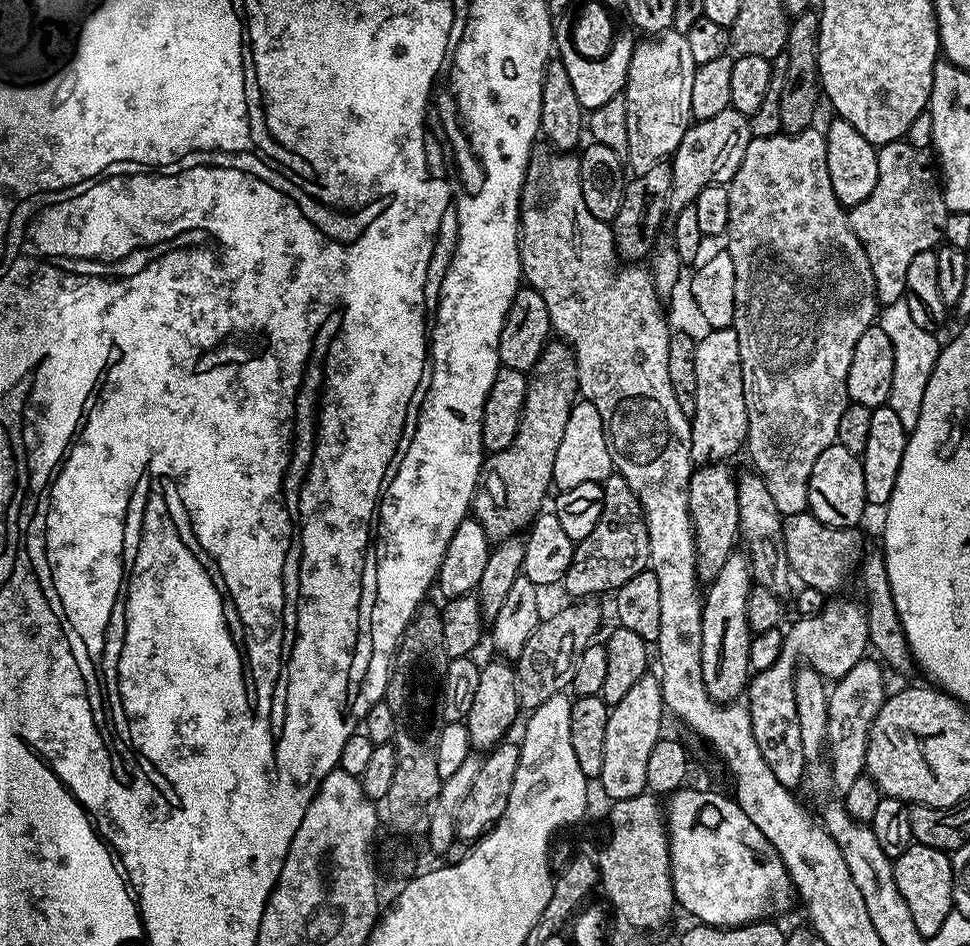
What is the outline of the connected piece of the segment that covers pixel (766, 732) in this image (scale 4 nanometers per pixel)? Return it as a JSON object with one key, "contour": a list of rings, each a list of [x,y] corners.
{"contour":[[[832,598],[818,614],[799,617],[784,637],[782,654],[778,662],[766,670],[755,673],[749,679],[746,689],[746,703],[750,710],[750,722],[754,730],[754,742],[766,758],[766,766],[774,773],[774,778],[782,786],[796,790],[806,780],[806,765],[802,754],[802,730],[798,730],[798,706],[794,702],[794,678],[796,669],[801,667],[800,656],[805,656],[811,667],[820,671],[820,675],[835,682],[850,670],[859,660],[865,659],[869,651],[868,614],[863,603],[855,604],[852,600]]]}

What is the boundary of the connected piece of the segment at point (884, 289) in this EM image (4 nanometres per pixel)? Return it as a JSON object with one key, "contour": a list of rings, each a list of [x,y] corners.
{"contour":[[[907,139],[895,140],[889,144],[879,145],[876,154],[876,157],[878,158],[878,182],[874,184],[874,194],[870,194],[870,198],[866,198],[861,204],[855,204],[855,206],[853,206],[848,212],[850,226],[854,230],[858,242],[862,242],[862,246],[866,250],[866,258],[870,258],[870,270],[874,274],[876,299],[884,306],[898,302],[903,297],[904,287],[906,286],[906,270],[910,267],[910,261],[914,259],[914,254],[922,254],[922,250],[933,250],[944,240],[944,227],[946,226],[946,218],[948,217],[949,210],[944,201],[944,193],[942,191],[941,181],[938,179],[937,169],[934,167],[930,156],[930,161],[928,161],[928,156],[929,153],[925,151],[925,149],[916,148],[914,145],[909,144]]]}

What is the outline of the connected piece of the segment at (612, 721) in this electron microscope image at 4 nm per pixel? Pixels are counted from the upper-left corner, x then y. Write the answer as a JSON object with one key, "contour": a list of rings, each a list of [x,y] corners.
{"contour":[[[646,674],[634,682],[622,702],[611,705],[606,722],[606,743],[602,757],[602,774],[599,787],[604,787],[609,801],[622,798],[634,798],[646,792],[646,761],[650,758],[650,750],[654,750],[654,742],[662,739],[660,727],[664,724],[666,709],[659,675]]]}

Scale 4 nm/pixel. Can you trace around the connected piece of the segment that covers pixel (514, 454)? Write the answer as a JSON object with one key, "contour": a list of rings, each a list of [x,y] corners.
{"contour":[[[563,342],[545,344],[538,362],[532,367],[531,372],[527,373],[527,377],[526,402],[522,406],[518,434],[514,442],[506,446],[506,450],[491,453],[485,459],[484,467],[480,469],[480,485],[476,488],[470,509],[471,515],[483,526],[486,534],[496,542],[523,533],[545,507],[544,495],[547,494],[548,488],[553,487],[554,454],[558,454],[558,442],[562,442],[562,430],[566,430],[570,410],[575,406],[580,390],[576,354]]]}

